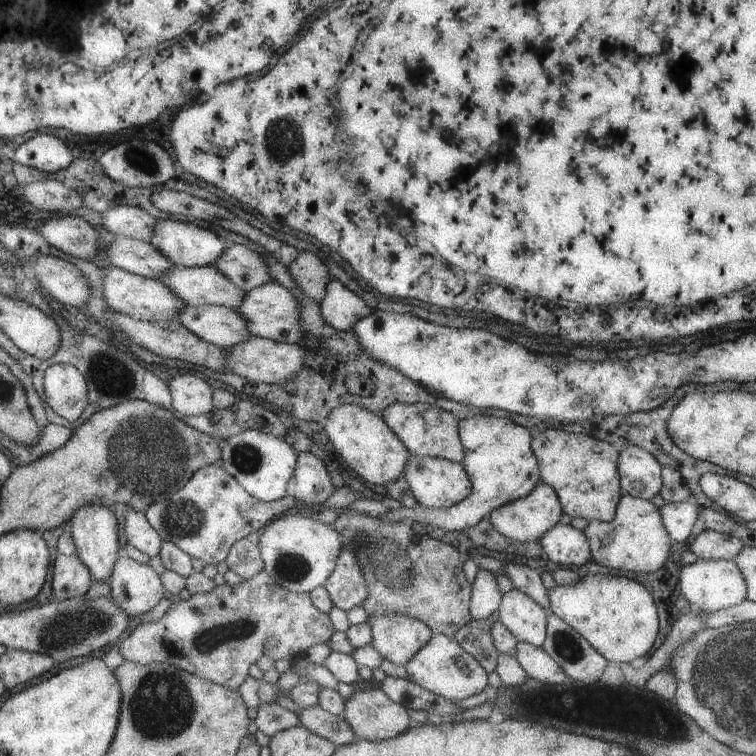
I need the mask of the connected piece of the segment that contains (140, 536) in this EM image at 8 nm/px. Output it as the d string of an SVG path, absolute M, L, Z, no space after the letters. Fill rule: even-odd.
M133 507L126 509L124 530L127 542L149 556L160 556L164 544L162 535L149 522L146 513Z

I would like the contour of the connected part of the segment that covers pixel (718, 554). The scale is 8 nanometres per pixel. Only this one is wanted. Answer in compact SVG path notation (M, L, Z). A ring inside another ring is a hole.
M703 529L689 545L688 550L699 559L731 560L743 546L739 538Z

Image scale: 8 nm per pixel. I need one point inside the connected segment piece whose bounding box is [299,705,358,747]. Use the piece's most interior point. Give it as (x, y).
(335, 728)

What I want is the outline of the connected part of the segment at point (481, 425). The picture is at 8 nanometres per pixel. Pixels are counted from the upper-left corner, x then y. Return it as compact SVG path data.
M481 411L458 420L458 435L463 447L461 466L471 481L471 494L449 508L436 509L427 507L389 509L381 514L383 522L409 520L413 525L427 524L453 532L475 526L481 518L488 516L491 510L507 502L527 496L539 481L539 465L531 450L531 434L525 428L505 417L489 416Z

